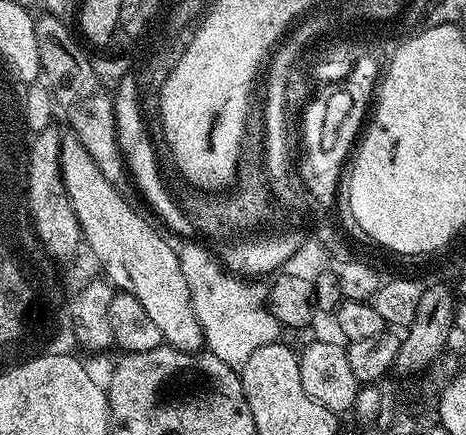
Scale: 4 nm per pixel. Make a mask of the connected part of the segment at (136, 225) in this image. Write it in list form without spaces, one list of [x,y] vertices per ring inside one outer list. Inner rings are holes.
[[[64,134],[61,140],[61,174],[64,176],[66,194],[74,206],[80,223],[83,240],[92,256],[110,281],[113,289],[129,292],[146,306],[146,314],[162,330],[165,341],[183,352],[199,352],[205,347],[202,326],[192,309],[190,290],[182,274],[180,258],[168,240],[155,239],[143,215],[139,216],[127,204],[125,193],[119,192],[102,174],[86,154],[86,146],[76,135]]]

